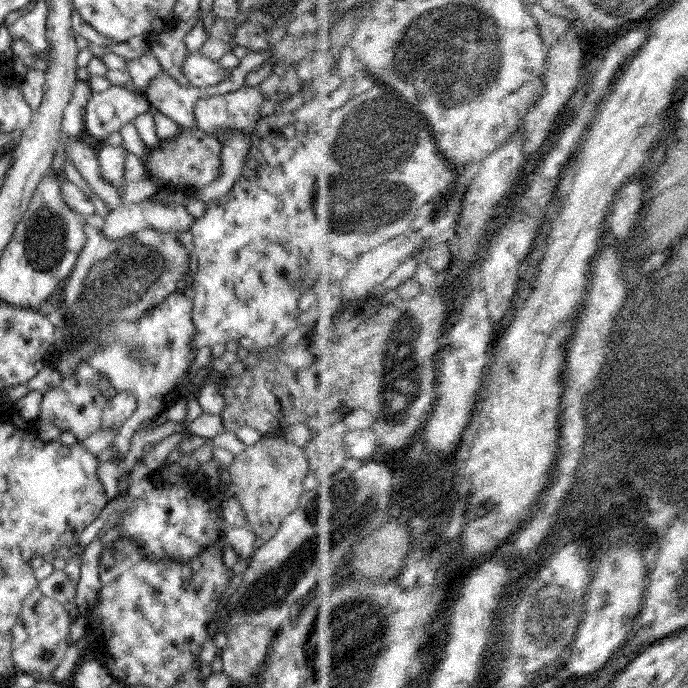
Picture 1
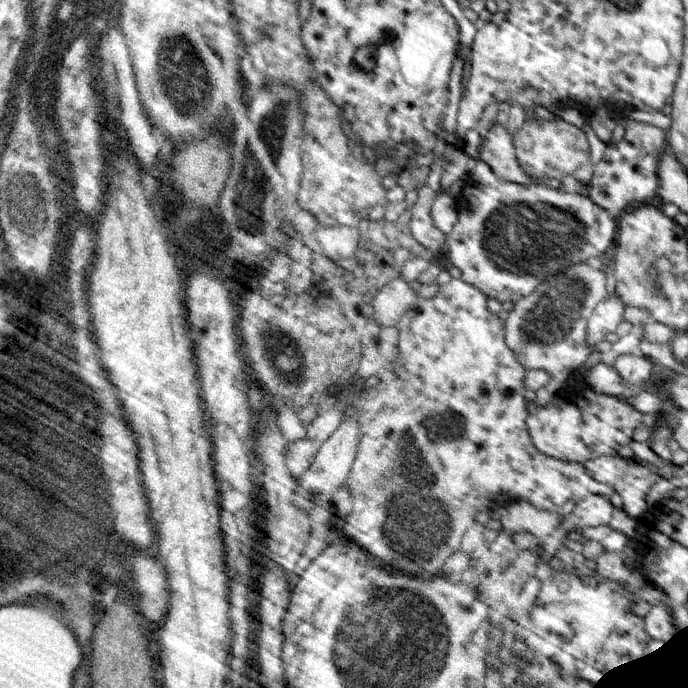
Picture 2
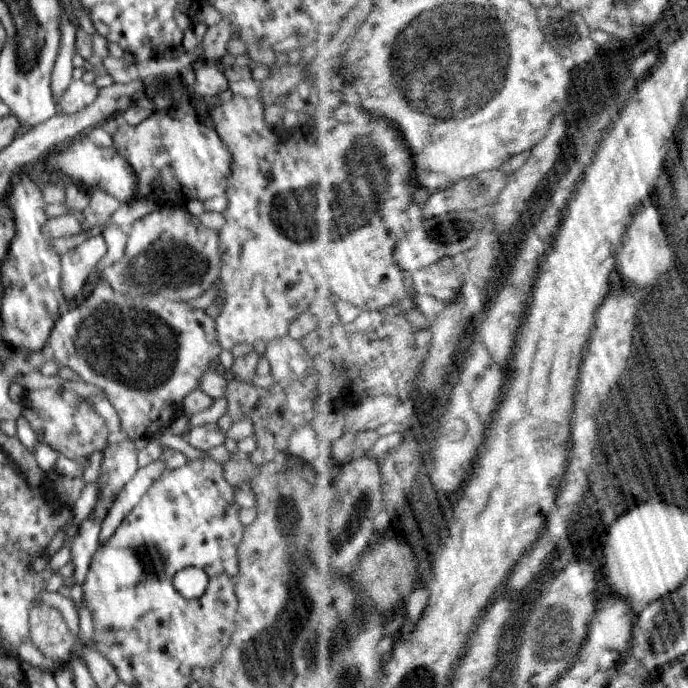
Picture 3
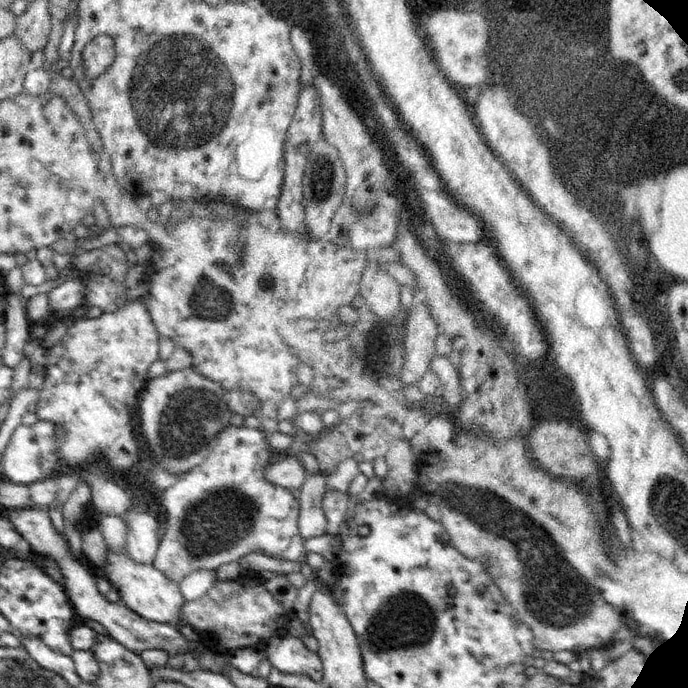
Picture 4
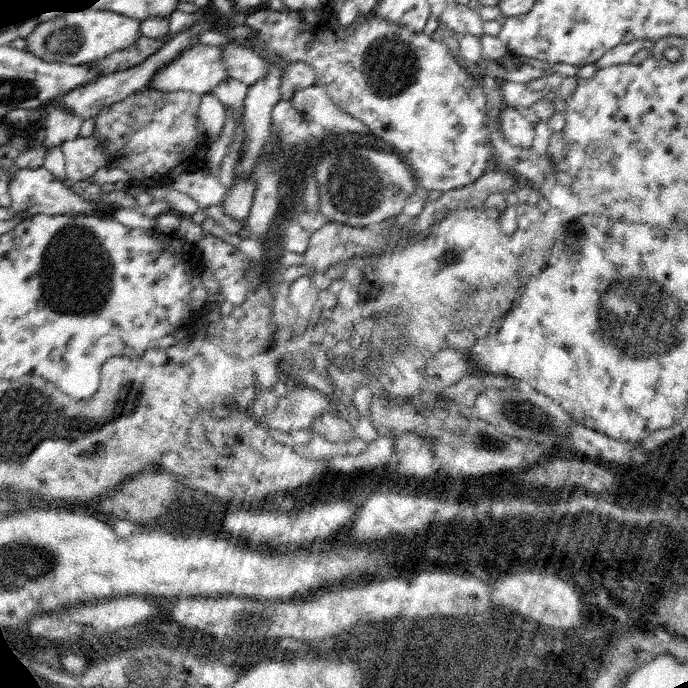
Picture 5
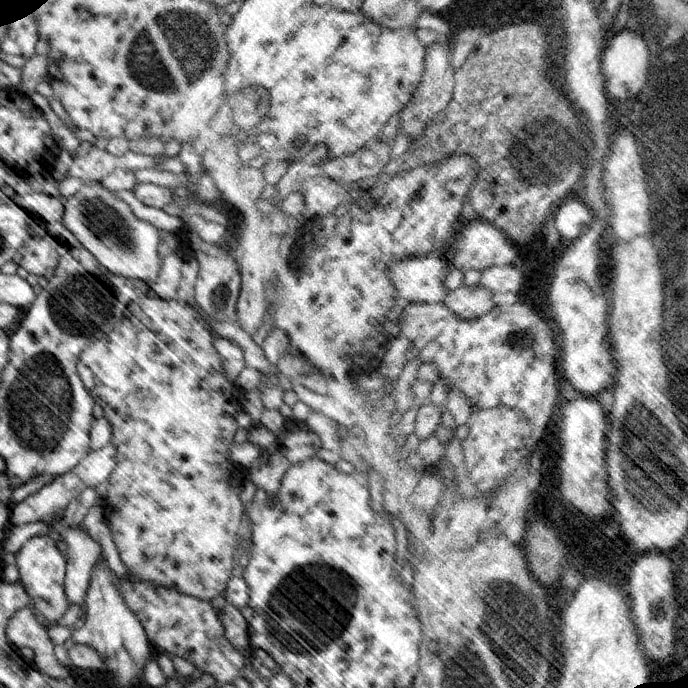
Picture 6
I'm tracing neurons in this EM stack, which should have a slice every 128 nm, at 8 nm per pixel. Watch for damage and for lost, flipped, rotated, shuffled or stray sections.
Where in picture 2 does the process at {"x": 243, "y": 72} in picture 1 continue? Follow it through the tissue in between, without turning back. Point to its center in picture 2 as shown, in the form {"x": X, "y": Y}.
{"x": 631, "y": 479}

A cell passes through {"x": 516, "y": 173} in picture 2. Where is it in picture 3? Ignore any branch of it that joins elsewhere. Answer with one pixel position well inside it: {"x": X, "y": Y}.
{"x": 120, "y": 464}

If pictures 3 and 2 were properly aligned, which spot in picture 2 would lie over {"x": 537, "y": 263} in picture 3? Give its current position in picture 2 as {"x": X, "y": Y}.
{"x": 215, "y": 509}

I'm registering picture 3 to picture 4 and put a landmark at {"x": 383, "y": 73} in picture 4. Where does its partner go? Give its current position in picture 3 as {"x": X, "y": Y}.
{"x": 585, "y": 213}

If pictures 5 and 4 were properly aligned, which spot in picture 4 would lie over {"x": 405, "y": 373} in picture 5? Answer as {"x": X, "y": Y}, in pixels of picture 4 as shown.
{"x": 341, "y": 277}

